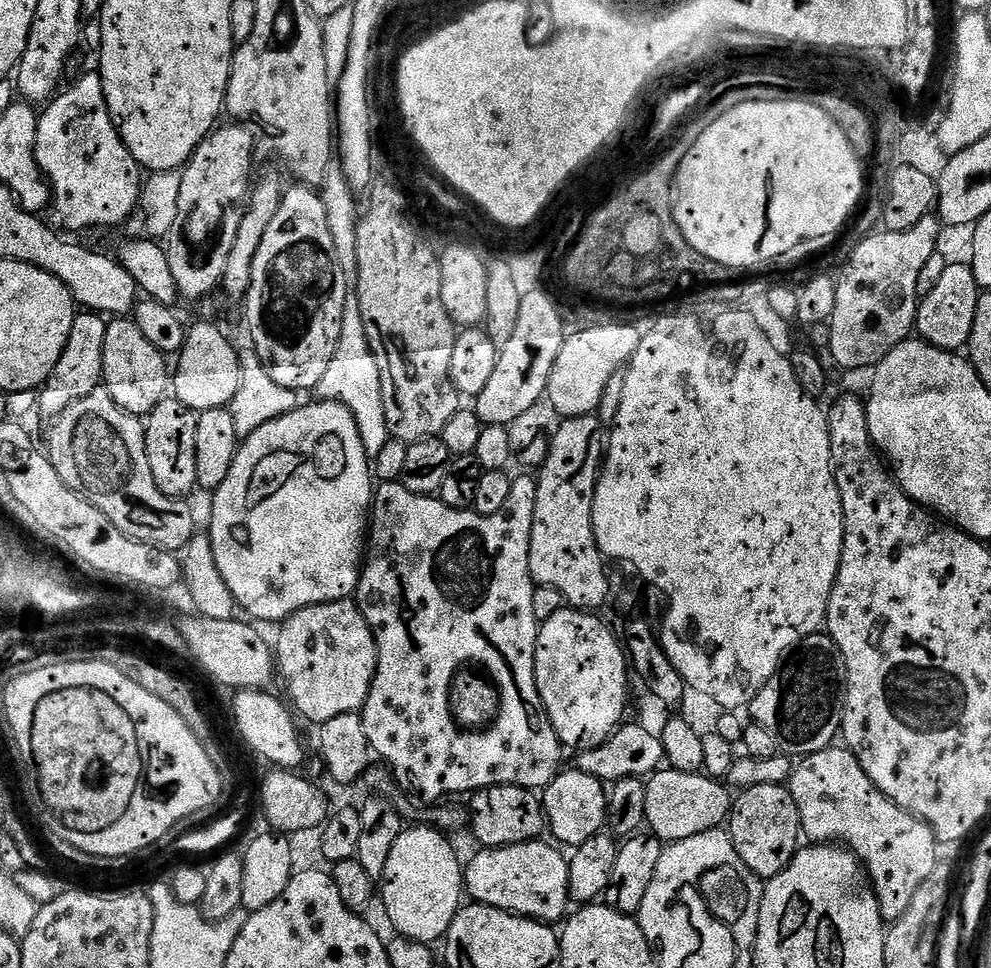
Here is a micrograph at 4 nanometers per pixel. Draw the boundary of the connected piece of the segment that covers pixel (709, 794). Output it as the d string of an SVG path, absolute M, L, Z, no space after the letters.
M657 770L646 780L644 818L651 835L659 838L661 842L677 844L679 840L694 838L694 834L721 827L729 819L733 801L734 796L729 785L713 780L707 774Z

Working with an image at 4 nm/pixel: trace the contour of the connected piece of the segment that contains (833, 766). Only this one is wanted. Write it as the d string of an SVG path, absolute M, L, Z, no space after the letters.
M847 746L836 747L803 757L793 767L786 787L798 806L803 835L817 844L837 844L853 852L872 881L880 913L885 921L895 922L914 902L918 886L938 867L936 835L924 820L886 798Z

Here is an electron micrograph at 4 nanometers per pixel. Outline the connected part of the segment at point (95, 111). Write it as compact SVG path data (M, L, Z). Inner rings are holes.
M99 71L78 77L66 88L39 113L36 135L36 161L52 190L51 207L72 232L116 228L137 211L142 169L114 126Z

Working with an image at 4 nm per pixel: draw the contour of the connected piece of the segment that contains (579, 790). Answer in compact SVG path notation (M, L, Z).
M561 770L548 783L542 792L544 819L547 831L552 832L551 839L557 845L569 844L575 850L582 842L590 842L590 838L601 835L605 831L608 819L608 792L605 781L590 778L590 774L582 774L575 770Z

